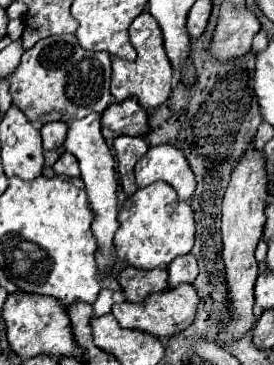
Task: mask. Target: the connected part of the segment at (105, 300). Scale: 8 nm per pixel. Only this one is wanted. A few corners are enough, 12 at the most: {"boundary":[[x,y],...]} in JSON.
{"boundary":[[104,289],[92,305],[94,315],[110,313],[112,291]]}

